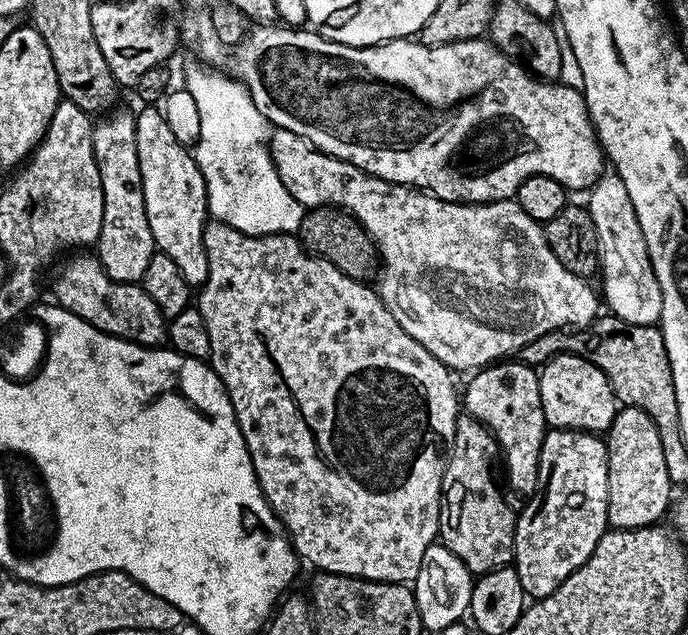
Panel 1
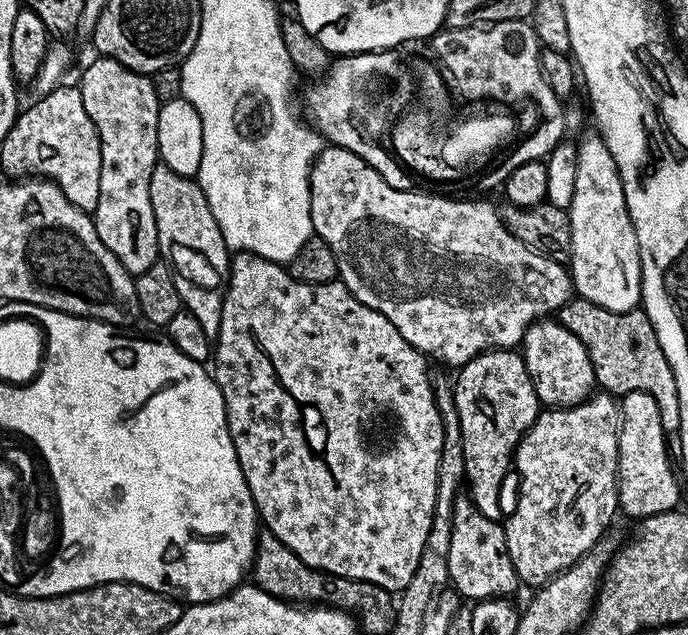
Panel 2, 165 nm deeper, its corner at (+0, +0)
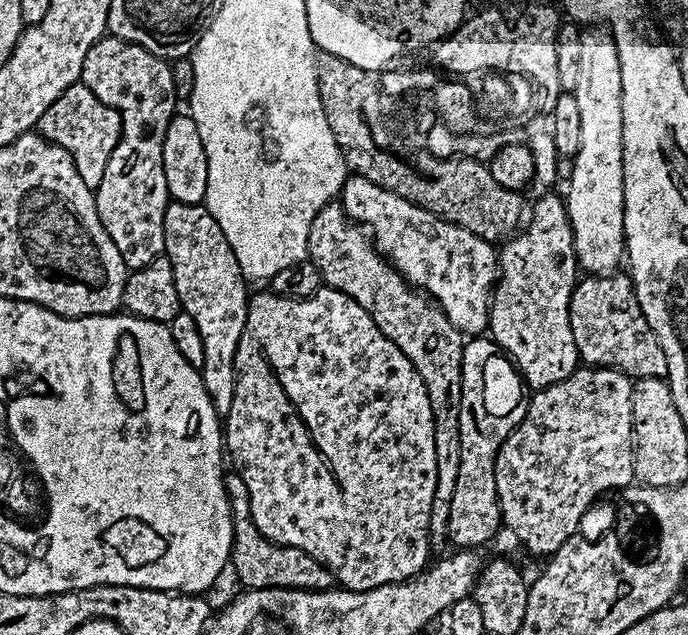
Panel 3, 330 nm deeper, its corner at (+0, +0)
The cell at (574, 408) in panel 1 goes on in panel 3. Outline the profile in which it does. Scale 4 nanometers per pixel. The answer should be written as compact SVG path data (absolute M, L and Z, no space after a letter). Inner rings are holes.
M544 196L533 208L531 205L526 227L519 234L513 235L504 246L498 252L498 281L493 293L492 309L488 312L490 336L516 365L529 389L549 388L570 378L570 374L578 367L568 313L570 294L578 279L578 265L572 245L572 224L568 220L565 201L561 197L559 200L556 196Z

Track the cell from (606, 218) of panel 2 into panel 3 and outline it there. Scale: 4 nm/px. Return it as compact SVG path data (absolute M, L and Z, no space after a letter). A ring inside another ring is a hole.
M604 32L582 35L582 51L578 61L578 82L574 89L578 114L582 117L582 138L578 154L571 157L572 177L568 180L566 207L572 224L572 245L577 265L588 274L611 274L621 267L626 256L624 238L624 159L622 158L622 74L618 66L616 43Z

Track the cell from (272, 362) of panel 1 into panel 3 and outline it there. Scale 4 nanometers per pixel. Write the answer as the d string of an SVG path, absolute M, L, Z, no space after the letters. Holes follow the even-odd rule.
M322 286L313 296L306 296L302 300L294 300L290 296L277 296L271 290L265 290L265 292L253 291L249 295L246 326L242 330L242 338L238 338L238 350L236 351L236 389L234 390L234 402L230 406L227 417L222 424L222 444L226 449L227 459L232 464L231 467L242 478L242 482L246 482L246 490L250 490L250 514L254 518L254 526L258 526L258 530L262 530L262 534L267 540L272 540L276 544L285 544L298 550L306 550L306 554L310 554L310 558L322 562L322 566L326 566L331 570L337 585L351 588L354 592L361 592L362 590L370 590L371 588L386 586L387 584L400 584L403 580L411 580L413 576L424 571L426 565L429 563L430 533L428 523L430 522L430 514L432 513L434 486L436 485L436 467L434 466L434 414L430 410L430 398L426 394L426 386L422 382L418 370L414 370L414 366L410 362L410 358L406 358L406 354L402 354L402 350L398 346L394 346L394 342L390 342L390 338L386 338L386 334L382 334L382 330L378 330L374 318L370 318L370 314L366 314L366 310L362 310L362 306L358 306L358 302L354 302L354 298L350 298L345 292L339 292L333 288Z

